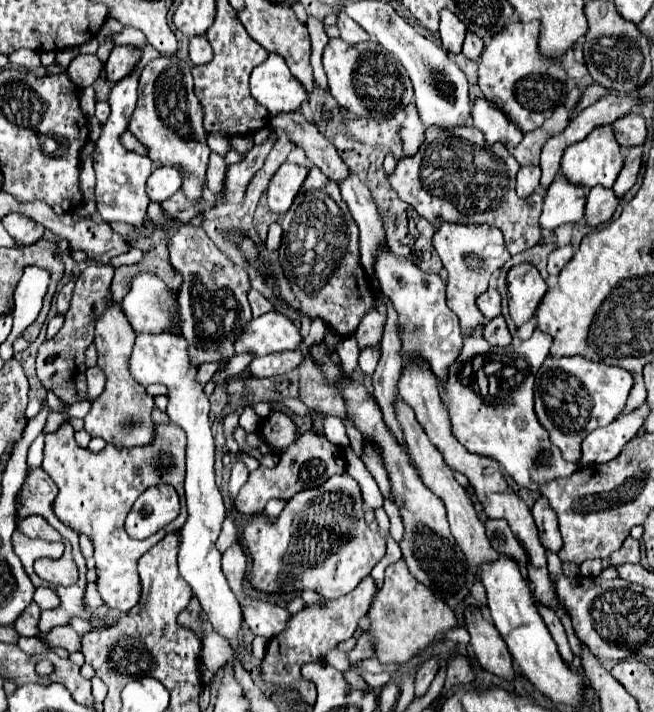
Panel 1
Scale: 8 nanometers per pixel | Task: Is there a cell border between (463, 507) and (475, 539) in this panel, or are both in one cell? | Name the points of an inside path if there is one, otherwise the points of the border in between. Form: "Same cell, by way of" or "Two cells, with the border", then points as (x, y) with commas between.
Same cell, by way of (476, 538)

